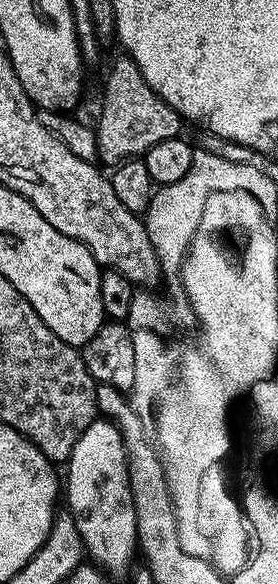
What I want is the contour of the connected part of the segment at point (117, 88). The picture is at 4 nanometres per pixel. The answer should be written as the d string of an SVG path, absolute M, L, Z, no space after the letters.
M119 57L113 60L108 70L108 79L102 89L102 120L94 127L96 152L101 163L127 162L154 148L158 140L170 140L181 133L180 113L170 108L170 104L166 104L150 84L146 84L146 76L138 72L138 64L134 64L132 58Z

